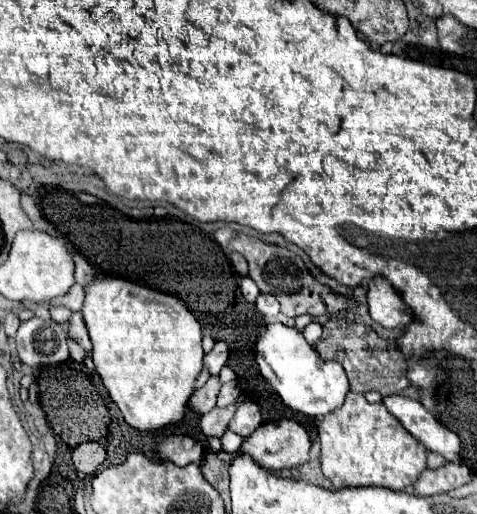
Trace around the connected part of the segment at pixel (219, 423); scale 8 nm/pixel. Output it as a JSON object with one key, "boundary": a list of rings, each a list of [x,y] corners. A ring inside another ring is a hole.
{"boundary":[[[232,404],[232,406],[228,406],[228,408],[214,408],[214,410],[210,410],[208,414],[204,414],[204,416],[200,418],[200,430],[202,430],[206,436],[216,436],[216,438],[220,438],[220,436],[224,434],[226,426],[228,426],[232,414],[234,414],[234,408],[236,408],[236,404]]]}

